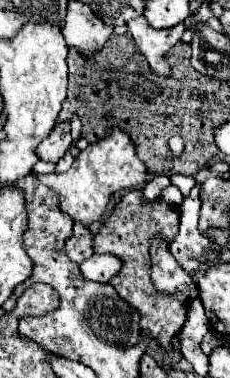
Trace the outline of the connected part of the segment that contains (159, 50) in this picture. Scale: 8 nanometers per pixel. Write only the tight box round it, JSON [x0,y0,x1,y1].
[127,17,185,77]

